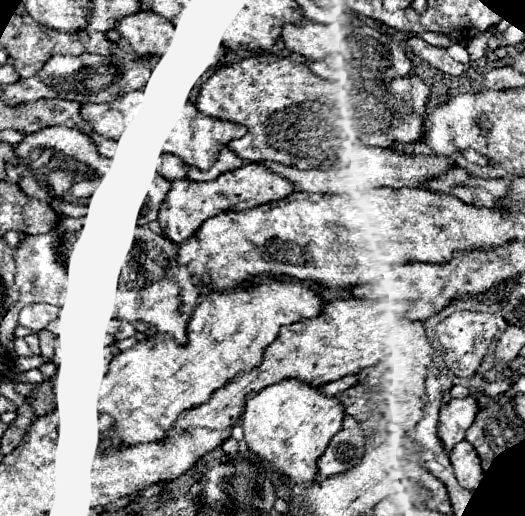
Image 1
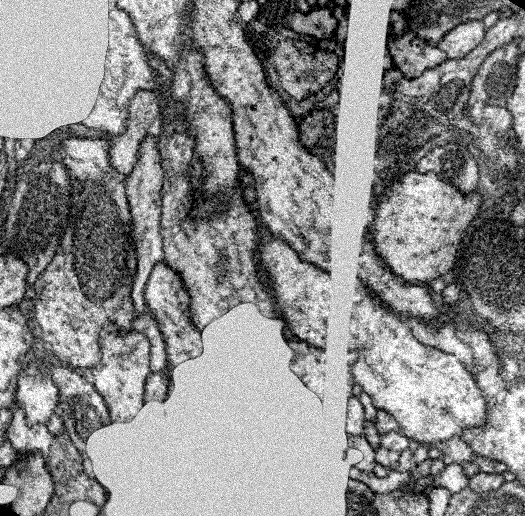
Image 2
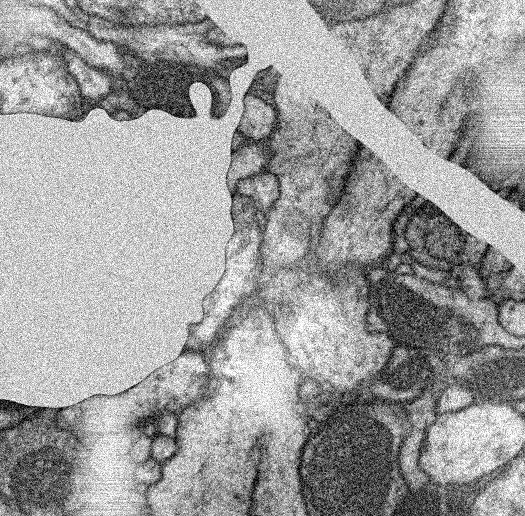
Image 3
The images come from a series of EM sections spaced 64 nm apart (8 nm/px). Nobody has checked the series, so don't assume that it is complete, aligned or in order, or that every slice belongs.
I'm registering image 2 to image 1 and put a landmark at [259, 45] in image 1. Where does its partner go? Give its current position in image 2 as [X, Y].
[24, 322]

